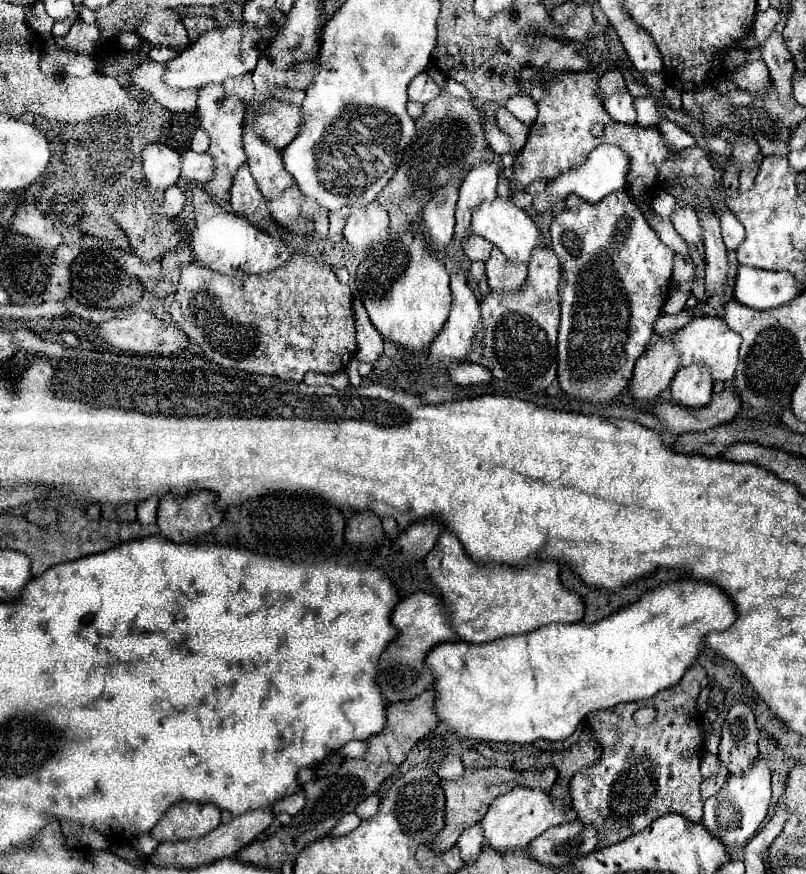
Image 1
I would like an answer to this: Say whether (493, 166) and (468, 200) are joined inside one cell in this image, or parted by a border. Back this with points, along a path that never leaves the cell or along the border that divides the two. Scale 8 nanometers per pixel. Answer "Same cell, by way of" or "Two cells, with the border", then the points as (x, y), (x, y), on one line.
Same cell, by way of (474, 181)

